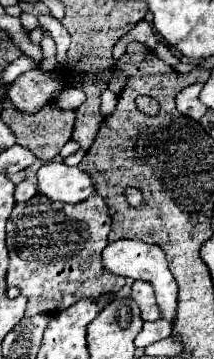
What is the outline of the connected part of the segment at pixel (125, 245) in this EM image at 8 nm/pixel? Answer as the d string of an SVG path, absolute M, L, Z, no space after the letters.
M121 239L115 243L109 243L107 249L103 251L103 265L121 277L131 277L131 279L141 279L141 281L149 281L155 289L156 301L159 301L159 307L163 309L163 319L167 319L169 323L173 323L175 319L175 305L177 305L177 283L169 271L165 253L159 245L149 245L143 241L135 241L135 239Z

